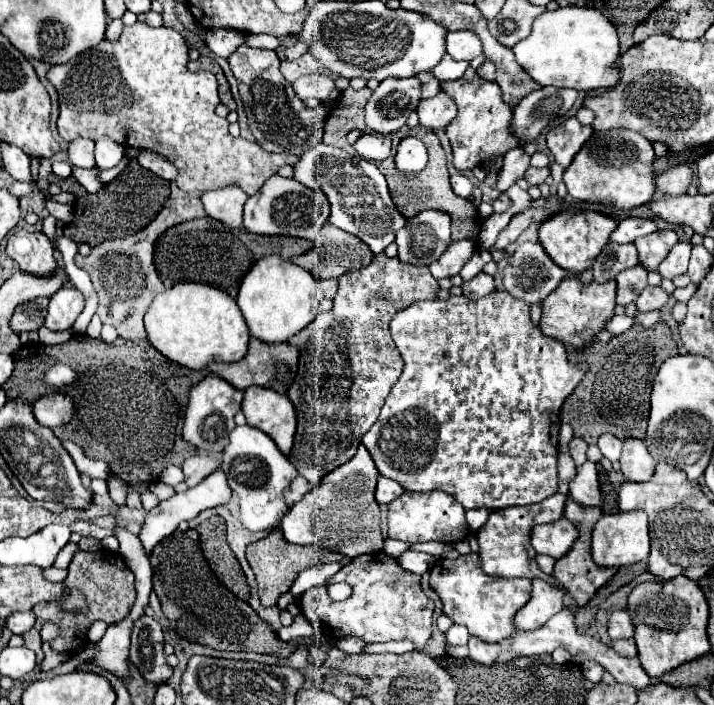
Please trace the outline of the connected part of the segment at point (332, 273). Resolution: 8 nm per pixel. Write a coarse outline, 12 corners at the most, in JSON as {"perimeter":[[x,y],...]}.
{"perimeter":[[326,223],[314,247],[292,261],[318,281],[366,267],[372,251]]}

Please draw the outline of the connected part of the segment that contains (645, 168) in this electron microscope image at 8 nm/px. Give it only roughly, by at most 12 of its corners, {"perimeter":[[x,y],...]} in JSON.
{"perimeter":[[594,131],[564,171],[578,203],[622,213],[654,197],[652,143]]}

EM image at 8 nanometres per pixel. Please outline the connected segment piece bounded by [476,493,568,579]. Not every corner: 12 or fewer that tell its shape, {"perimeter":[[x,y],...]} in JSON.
{"perimeter":[[566,495],[494,509],[478,529],[494,577],[536,577],[530,531],[562,517]]}

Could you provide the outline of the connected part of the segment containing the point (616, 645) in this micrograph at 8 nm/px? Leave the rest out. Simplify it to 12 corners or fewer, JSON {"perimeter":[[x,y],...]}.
{"perimeter":[[634,639],[612,641],[614,649],[622,657],[636,657]]}

